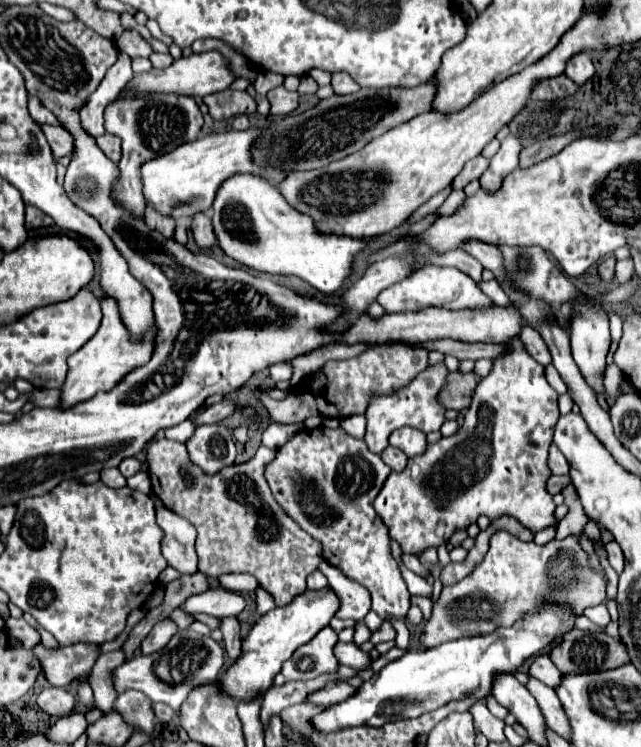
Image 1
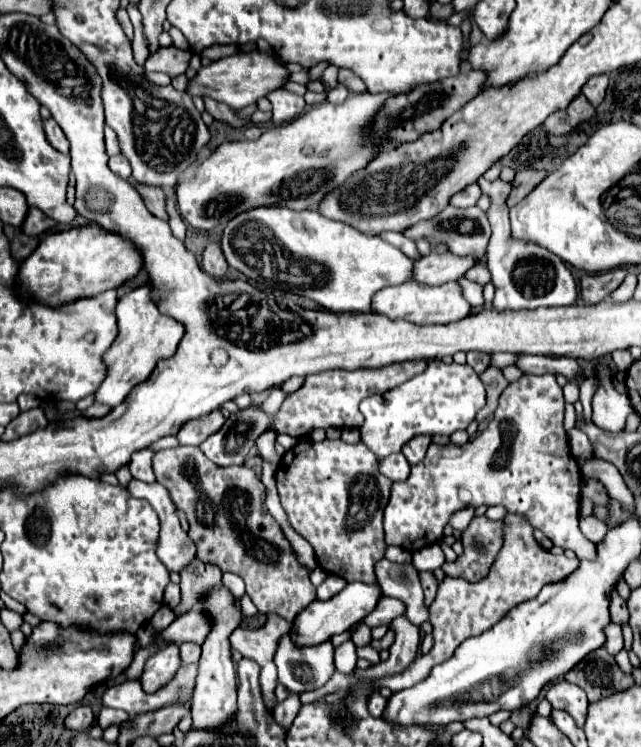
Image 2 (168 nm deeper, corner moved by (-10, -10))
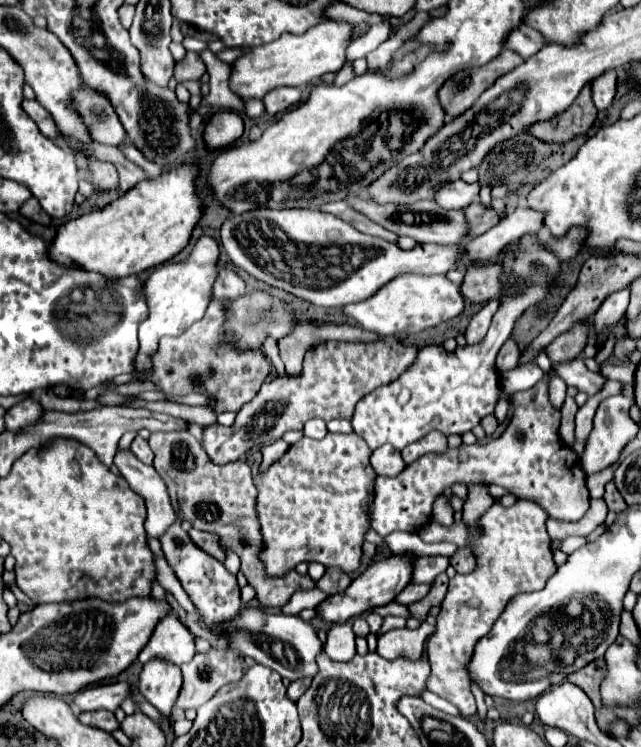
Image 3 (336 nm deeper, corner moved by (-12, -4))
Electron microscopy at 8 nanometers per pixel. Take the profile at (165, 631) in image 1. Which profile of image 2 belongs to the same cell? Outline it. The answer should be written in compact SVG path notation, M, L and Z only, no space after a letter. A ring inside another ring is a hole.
M164 647L162 651L156 651L144 665L144 673L140 675L142 689L146 693L156 693L166 683L170 683L176 677L178 667L182 665L178 647Z

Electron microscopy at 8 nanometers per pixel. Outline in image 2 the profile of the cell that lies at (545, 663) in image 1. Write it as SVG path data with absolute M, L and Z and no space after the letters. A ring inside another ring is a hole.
M566 681L554 683L550 685L546 699L550 701L552 709L566 711L576 721L578 727L584 725L588 713L588 699L580 687L574 687L574 683L566 683Z

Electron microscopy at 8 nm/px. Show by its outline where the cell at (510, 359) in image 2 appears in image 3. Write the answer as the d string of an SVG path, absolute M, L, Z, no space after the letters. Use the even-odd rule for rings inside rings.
M574 325L570 331L562 333L552 343L548 343L548 347L544 347L544 353L552 363L570 361L582 353L586 345L586 337L588 337L588 329L582 325Z

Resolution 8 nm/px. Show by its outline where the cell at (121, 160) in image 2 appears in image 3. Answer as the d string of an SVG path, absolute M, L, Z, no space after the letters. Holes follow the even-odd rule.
M92 161L86 167L84 177L96 187L96 189L116 189L118 187L118 173L116 167L108 161Z

